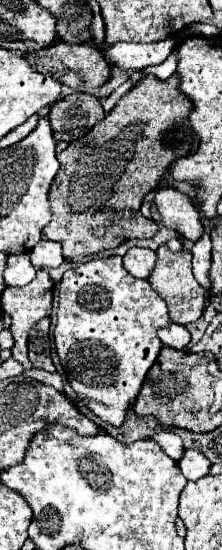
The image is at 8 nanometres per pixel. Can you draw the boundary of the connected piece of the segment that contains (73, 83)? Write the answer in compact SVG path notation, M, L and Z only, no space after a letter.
M57 41L51 47L45 47L41 51L33 51L27 55L27 61L35 67L35 71L43 75L51 75L55 81L69 85L69 87L99 87L109 81L111 65L103 57L103 53L93 43L81 43L81 45L69 45L63 41Z

